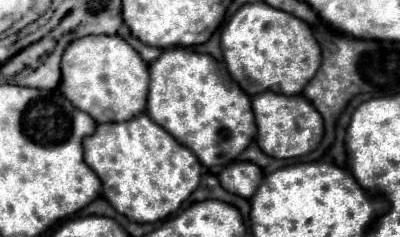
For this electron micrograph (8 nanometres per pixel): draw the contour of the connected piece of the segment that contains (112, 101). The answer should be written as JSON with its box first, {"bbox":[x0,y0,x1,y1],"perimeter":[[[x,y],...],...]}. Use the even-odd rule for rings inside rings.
{"bbox":[60,36,148,124],"perimeter":[[[84,36],[74,40],[60,62],[62,94],[78,110],[90,114],[98,124],[126,122],[146,110],[148,66],[140,54],[120,36]]]}

